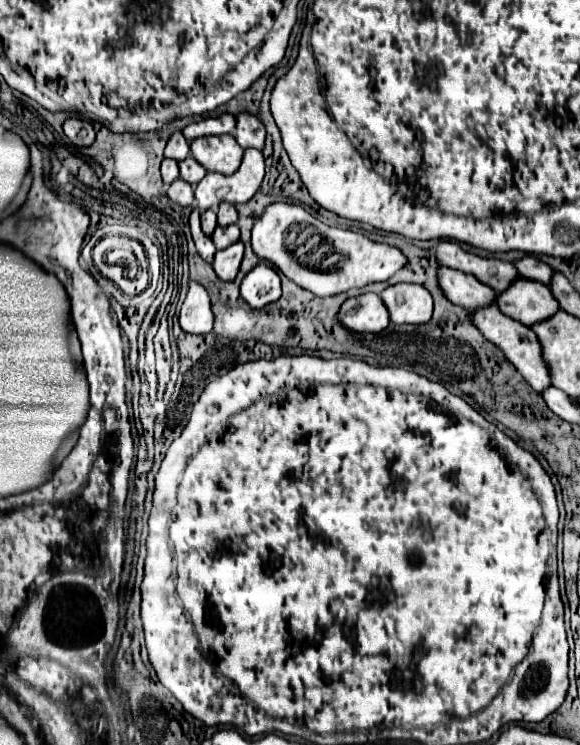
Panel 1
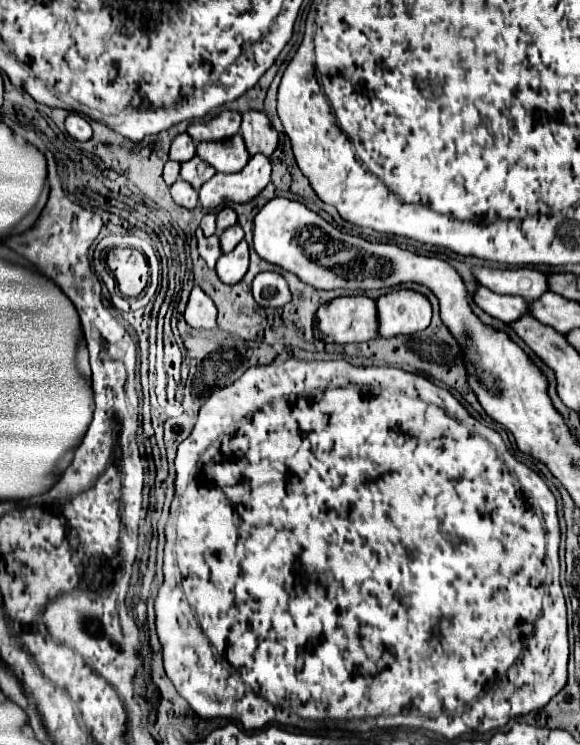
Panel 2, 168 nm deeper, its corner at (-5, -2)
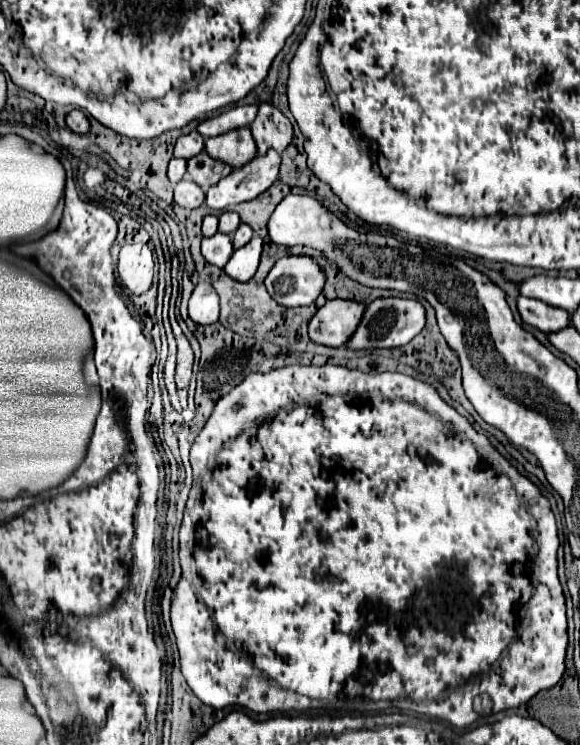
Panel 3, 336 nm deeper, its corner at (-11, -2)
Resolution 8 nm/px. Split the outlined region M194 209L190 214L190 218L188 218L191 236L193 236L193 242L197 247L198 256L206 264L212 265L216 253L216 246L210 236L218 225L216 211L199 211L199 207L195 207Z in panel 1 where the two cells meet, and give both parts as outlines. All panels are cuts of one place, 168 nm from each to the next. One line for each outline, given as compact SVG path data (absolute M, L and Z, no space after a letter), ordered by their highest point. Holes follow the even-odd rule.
M195 207L194 209L195 210L192 210L190 214L190 218L188 218L191 236L193 236L193 242L197 247L198 256L200 256L206 264L212 265L216 253L216 246L212 238L202 232L199 207Z
M200 211L200 223L202 232L205 233L206 236L211 236L215 230L215 227L218 225L216 211Z

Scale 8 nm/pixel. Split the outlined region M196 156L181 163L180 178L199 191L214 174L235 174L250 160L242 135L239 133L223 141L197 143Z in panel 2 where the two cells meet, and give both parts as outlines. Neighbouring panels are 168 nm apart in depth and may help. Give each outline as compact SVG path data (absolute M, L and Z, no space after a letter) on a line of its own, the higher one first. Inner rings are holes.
M239 133L223 141L199 142L196 154L213 166L217 173L235 174L244 169L250 160L250 153Z
M198 155L181 163L180 178L192 185L194 190L199 191L208 179L217 174L213 166L204 162Z

